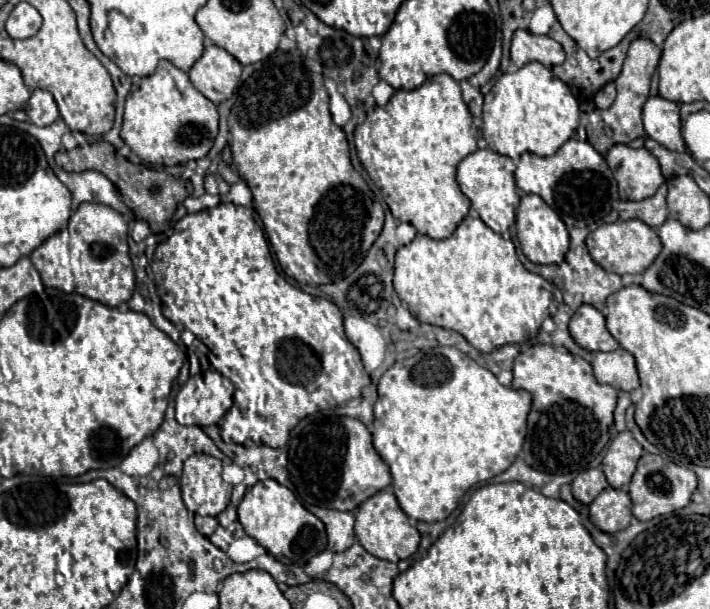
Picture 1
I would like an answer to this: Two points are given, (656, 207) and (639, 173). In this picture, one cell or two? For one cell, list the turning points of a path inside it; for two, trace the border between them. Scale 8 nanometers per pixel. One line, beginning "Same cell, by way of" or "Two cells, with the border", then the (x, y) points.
Two cells, with the border (618, 199), (641, 201), (642, 199), (652, 197), (652, 195), (654, 195), (654, 193), (656, 193), (656, 191), (663, 184), (666, 183)

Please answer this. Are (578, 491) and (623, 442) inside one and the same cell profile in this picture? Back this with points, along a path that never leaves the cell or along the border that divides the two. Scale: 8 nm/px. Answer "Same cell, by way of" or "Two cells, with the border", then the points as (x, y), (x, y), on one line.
Two cells, with the border (600, 467), (602, 468), (604, 475), (606, 476), (609, 486)

